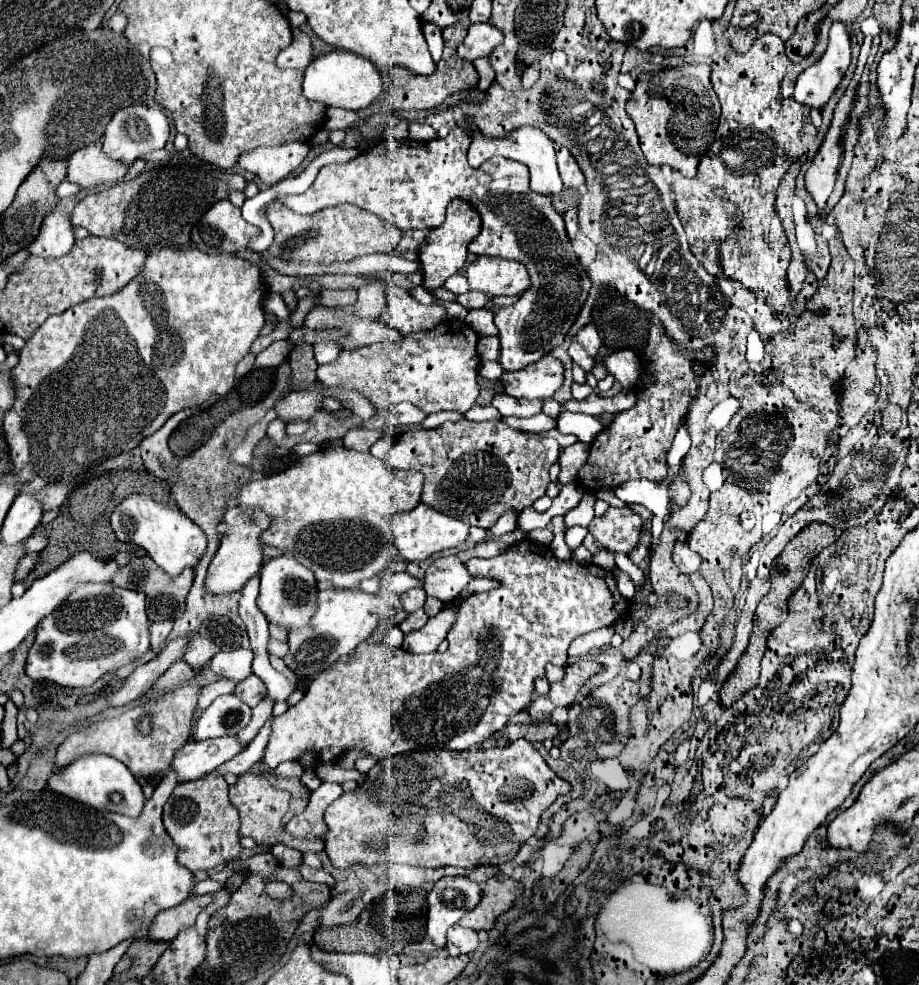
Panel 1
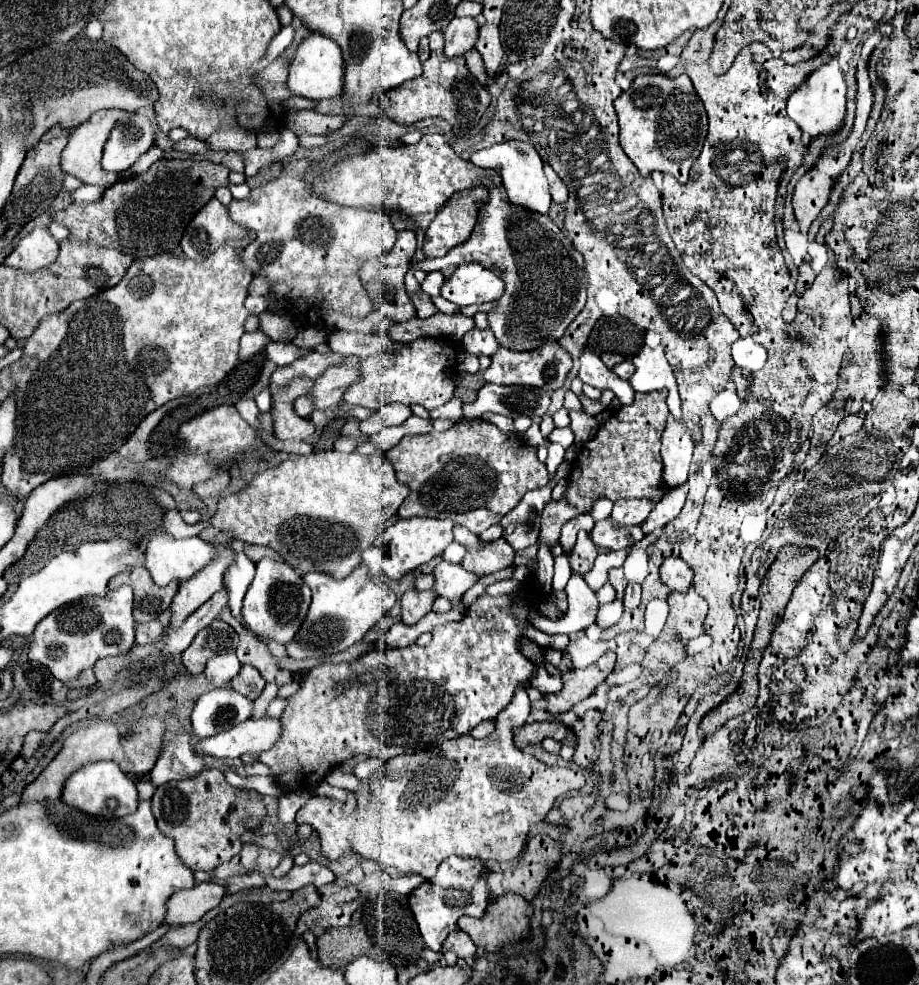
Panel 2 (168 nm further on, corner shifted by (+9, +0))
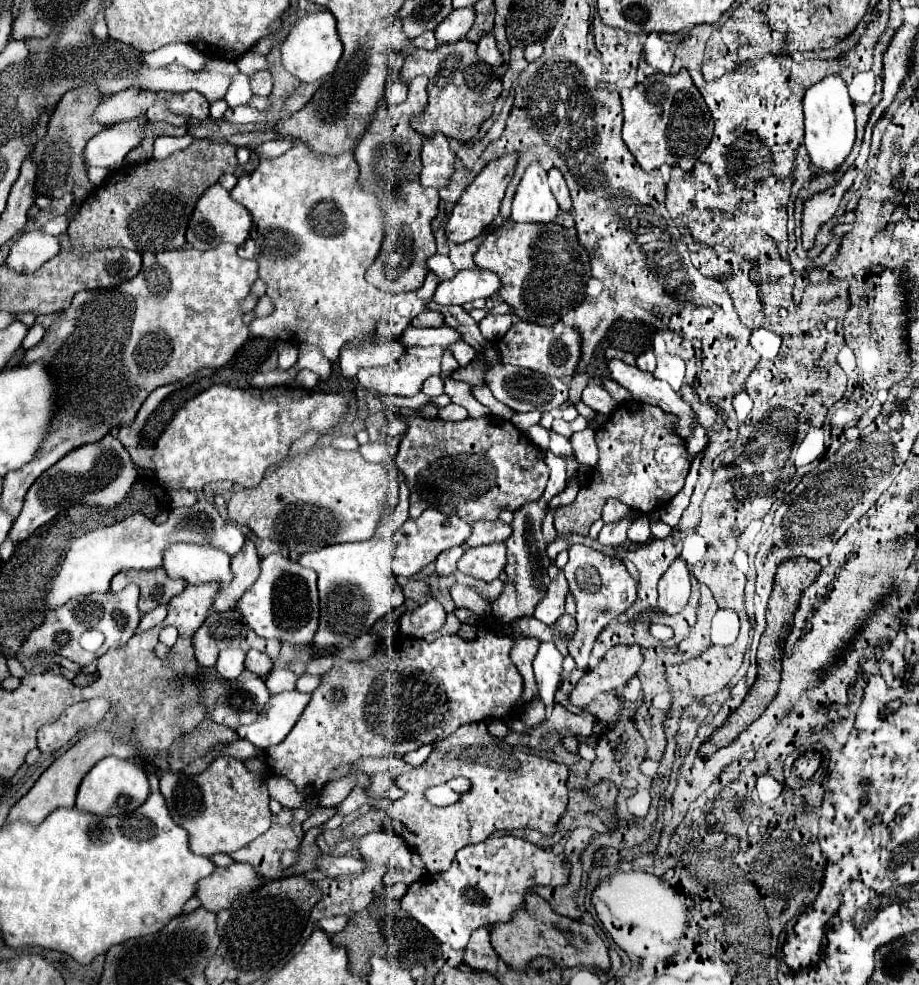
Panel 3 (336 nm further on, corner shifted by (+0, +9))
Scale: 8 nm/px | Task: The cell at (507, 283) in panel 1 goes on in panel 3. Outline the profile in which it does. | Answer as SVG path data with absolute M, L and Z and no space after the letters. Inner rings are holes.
M459 270L455 278L439 282L433 302L437 304L465 304L477 298L491 298L501 288L501 280L489 270Z

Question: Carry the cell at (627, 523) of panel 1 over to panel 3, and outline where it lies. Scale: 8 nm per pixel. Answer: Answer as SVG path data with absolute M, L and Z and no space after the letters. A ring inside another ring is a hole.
M643 520L635 522L635 524L627 530L627 538L629 538L631 542L635 542L635 544L643 544L643 542L647 542L647 540L651 538L649 520L647 520L647 522L643 522Z

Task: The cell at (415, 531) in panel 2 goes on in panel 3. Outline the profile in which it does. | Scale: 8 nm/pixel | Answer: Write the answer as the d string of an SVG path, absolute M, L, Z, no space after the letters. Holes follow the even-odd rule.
M435 508L425 510L419 518L407 518L405 524L395 532L395 560L393 560L393 572L401 578L411 578L427 564L435 562L437 556L443 550L449 550L453 546L461 546L471 536L471 526L463 522L455 514L443 514Z

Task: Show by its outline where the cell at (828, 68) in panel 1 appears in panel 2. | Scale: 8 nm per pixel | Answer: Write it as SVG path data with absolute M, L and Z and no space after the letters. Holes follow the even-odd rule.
M838 57L814 69L800 83L800 87L796 87L796 91L788 97L788 115L802 127L804 133L808 133L810 139L816 139L818 135L830 135L840 127L846 115L846 81L838 65Z

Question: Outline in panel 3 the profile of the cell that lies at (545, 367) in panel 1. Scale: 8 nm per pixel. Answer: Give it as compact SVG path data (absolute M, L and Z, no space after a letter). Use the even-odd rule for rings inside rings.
M515 320L511 330L495 342L495 348L503 364L513 364L563 378L575 374L577 362L581 358L581 336L573 326L567 326L563 322L555 322L555 326L531 326L531 322Z

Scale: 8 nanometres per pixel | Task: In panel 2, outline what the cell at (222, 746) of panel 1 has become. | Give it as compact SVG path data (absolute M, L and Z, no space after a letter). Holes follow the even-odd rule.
M260 717L234 725L228 731L200 739L194 745L194 753L210 757L242 757L246 753L266 751L274 745L280 731L280 719Z

